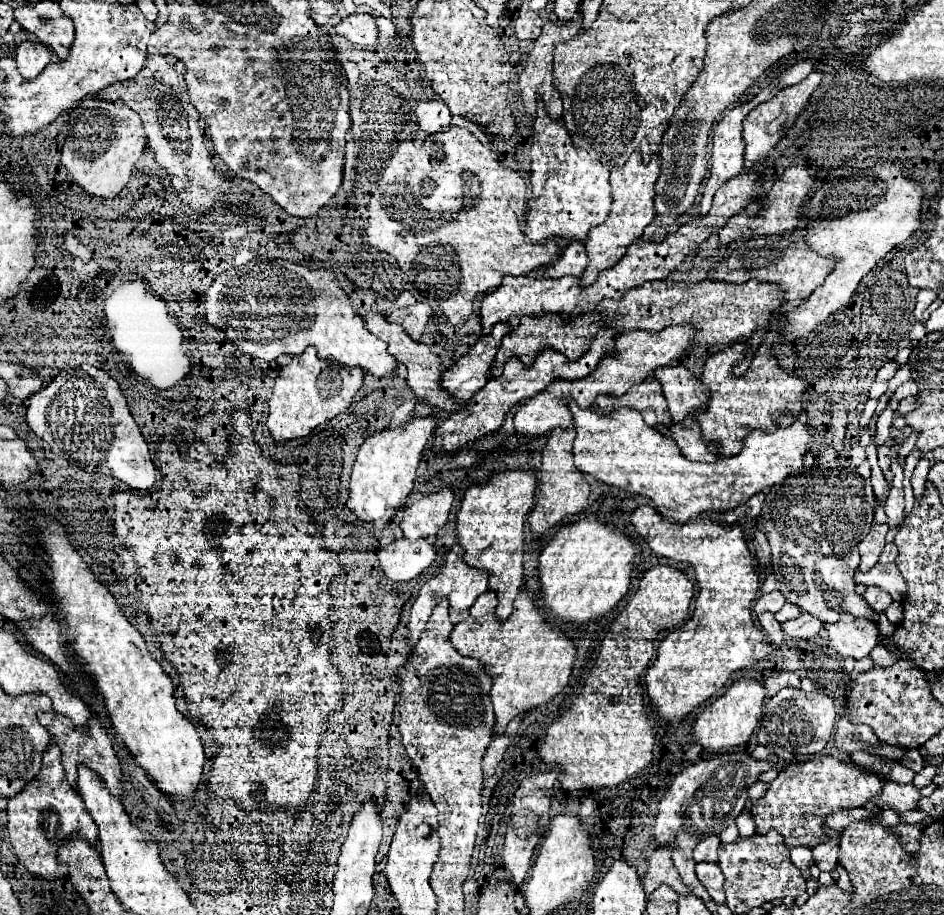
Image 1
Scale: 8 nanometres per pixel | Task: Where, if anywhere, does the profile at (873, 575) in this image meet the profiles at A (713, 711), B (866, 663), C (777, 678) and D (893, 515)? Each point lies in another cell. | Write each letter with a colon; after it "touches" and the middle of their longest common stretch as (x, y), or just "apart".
A: apart
B: apart
C: apart
D: apart

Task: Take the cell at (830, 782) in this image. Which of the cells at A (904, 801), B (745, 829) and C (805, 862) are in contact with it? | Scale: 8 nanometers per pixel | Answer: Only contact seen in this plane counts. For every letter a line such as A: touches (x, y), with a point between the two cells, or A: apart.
A: touches (879, 792)
B: touches (753, 819)
C: touches (801, 846)

